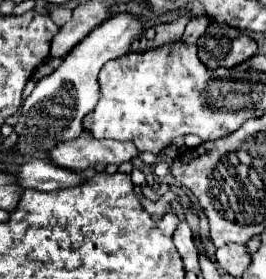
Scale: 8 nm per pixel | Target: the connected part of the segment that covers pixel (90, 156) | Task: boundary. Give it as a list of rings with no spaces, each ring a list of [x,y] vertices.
[[[83,131],[83,135],[77,141],[57,143],[53,151],[47,153],[53,165],[71,171],[83,171],[87,167],[95,167],[95,163],[121,165],[125,161],[131,161],[135,155],[137,147],[133,143],[93,139],[87,131]]]

